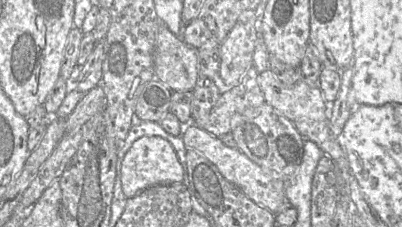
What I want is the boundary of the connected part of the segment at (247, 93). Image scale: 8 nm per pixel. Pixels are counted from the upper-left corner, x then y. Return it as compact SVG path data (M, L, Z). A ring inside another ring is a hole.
M253 65L249 67L235 86L220 95L203 122L196 122L195 125L218 138L231 133L245 116L252 116L265 103L257 81L258 74Z

